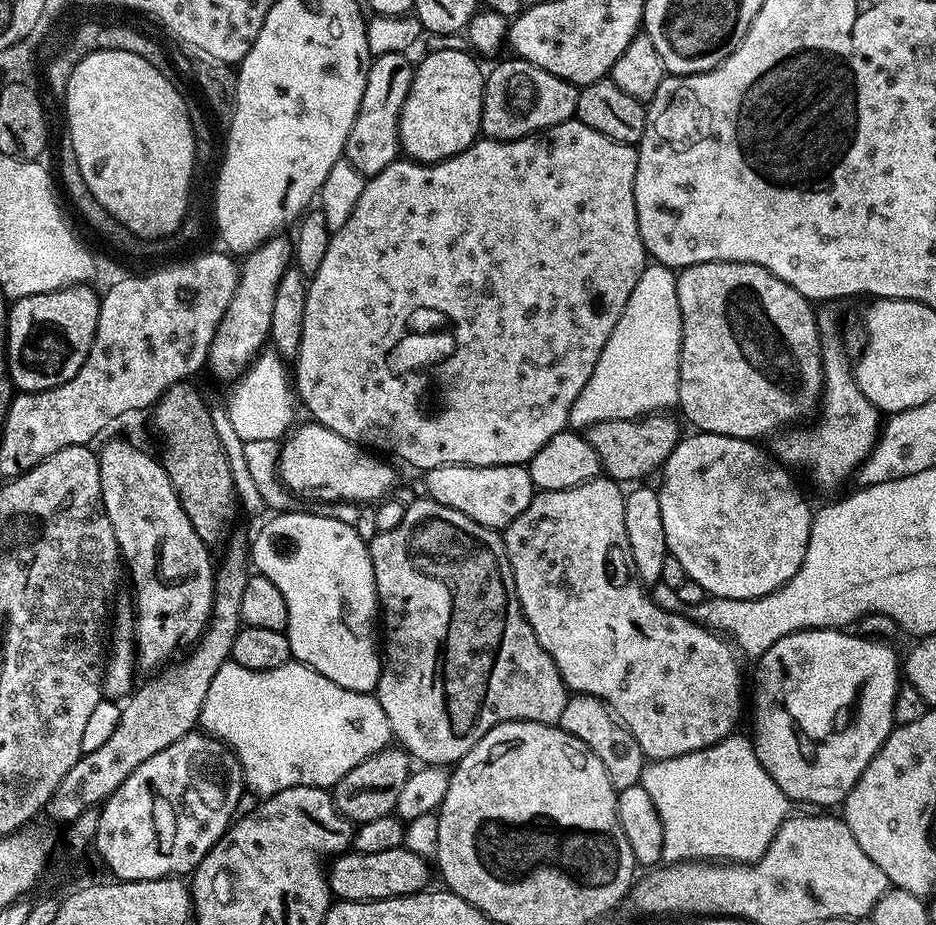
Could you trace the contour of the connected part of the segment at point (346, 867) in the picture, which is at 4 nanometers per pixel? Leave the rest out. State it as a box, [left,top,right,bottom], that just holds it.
[327,846,434,900]

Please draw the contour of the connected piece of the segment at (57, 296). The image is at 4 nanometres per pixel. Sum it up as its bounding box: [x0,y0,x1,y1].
[8,284,100,393]

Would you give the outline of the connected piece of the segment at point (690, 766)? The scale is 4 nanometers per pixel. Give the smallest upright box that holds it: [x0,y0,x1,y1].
[639,734,790,864]

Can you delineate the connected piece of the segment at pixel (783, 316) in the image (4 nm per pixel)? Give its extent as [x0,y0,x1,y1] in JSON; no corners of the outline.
[676,262,824,441]

